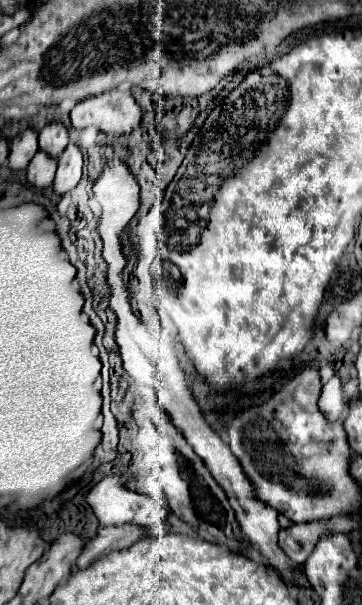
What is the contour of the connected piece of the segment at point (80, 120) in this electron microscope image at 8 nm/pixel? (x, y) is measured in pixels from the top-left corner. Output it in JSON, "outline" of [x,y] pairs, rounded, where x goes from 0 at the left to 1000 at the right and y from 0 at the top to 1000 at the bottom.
{"outline":[[[304,149],[276,159],[254,159],[232,169],[215,169],[199,185],[199,208],[210,215],[232,215],[260,208],[271,218],[293,221],[298,228],[354,225],[387,212],[398,182],[348,149]]]}

